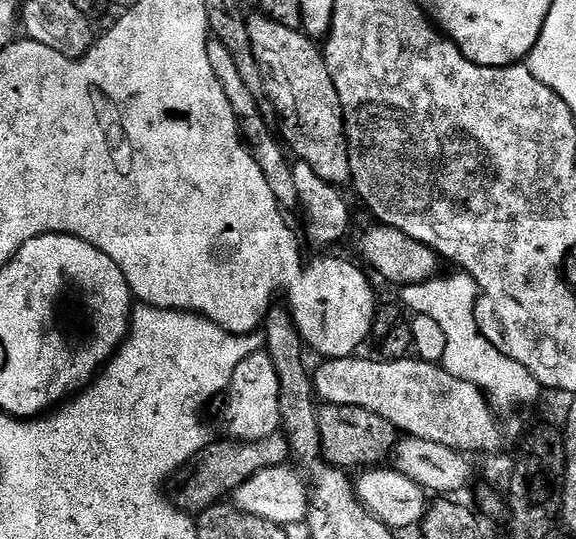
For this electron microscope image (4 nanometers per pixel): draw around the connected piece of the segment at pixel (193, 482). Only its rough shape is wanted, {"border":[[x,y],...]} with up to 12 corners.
{"border":[[281,433],[210,442],[171,476],[167,498],[194,517],[255,473],[291,459]]}

